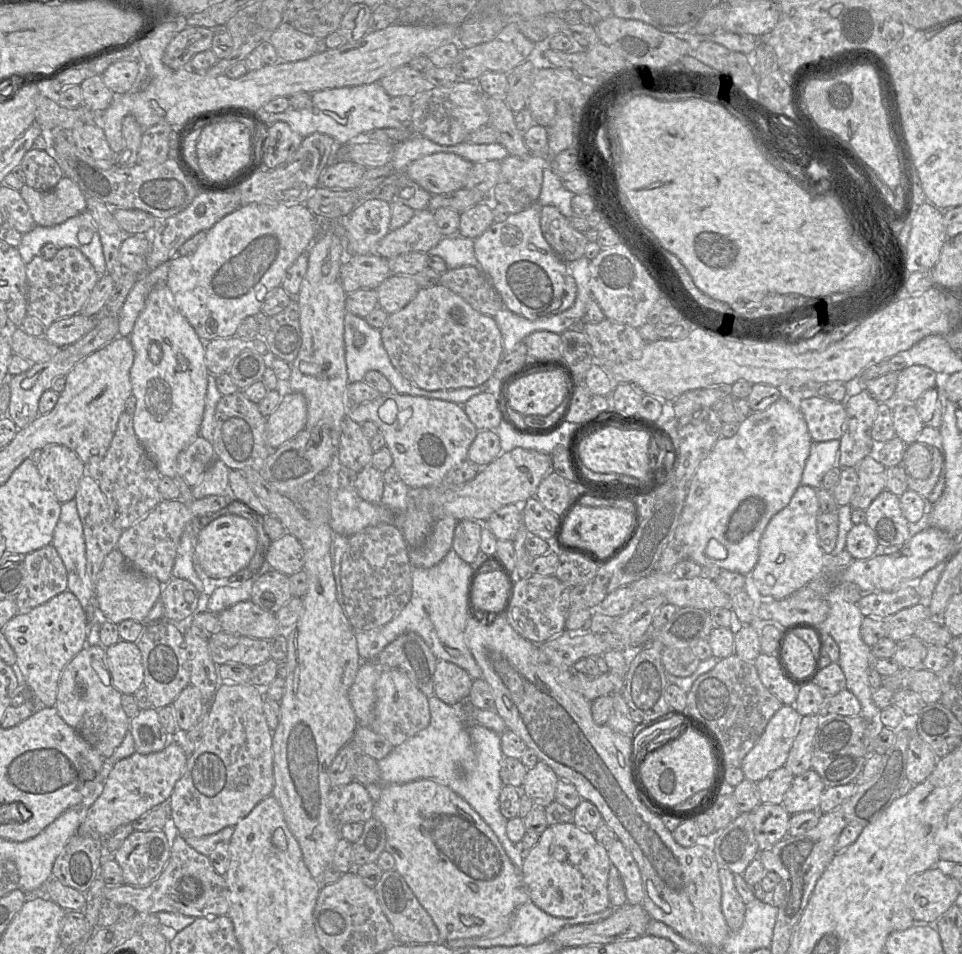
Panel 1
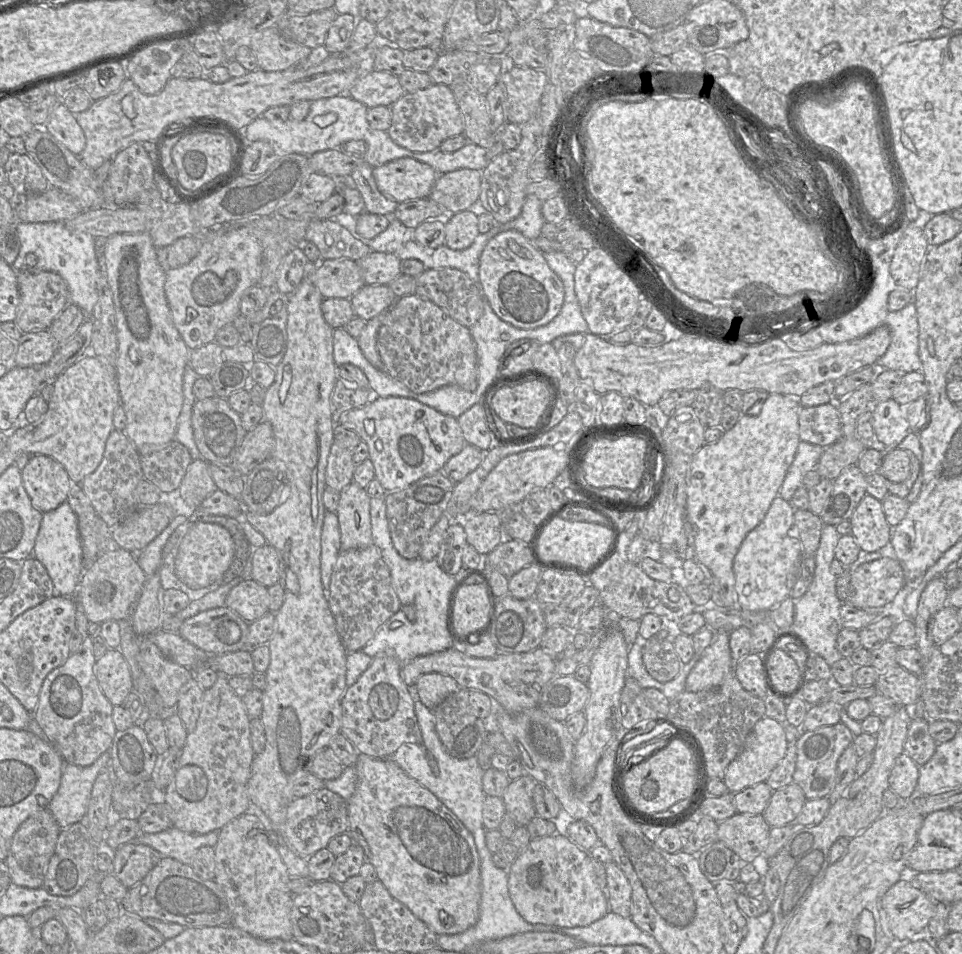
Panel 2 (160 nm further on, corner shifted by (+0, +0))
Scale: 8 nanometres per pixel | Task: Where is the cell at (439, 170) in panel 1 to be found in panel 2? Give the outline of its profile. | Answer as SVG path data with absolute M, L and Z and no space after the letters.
M413 158L373 167L372 174L379 191L398 204L427 198L440 176L431 166Z

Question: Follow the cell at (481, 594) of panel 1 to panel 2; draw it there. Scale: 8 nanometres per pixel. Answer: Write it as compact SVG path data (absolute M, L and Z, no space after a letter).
M479 584L463 585L451 603L449 629L461 638L483 626L488 619L489 599L485 587Z

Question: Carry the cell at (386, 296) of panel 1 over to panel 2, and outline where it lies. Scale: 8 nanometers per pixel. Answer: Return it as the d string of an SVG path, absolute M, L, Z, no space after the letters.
M386 284L364 285L350 298L355 316L365 320L384 313L397 299Z

